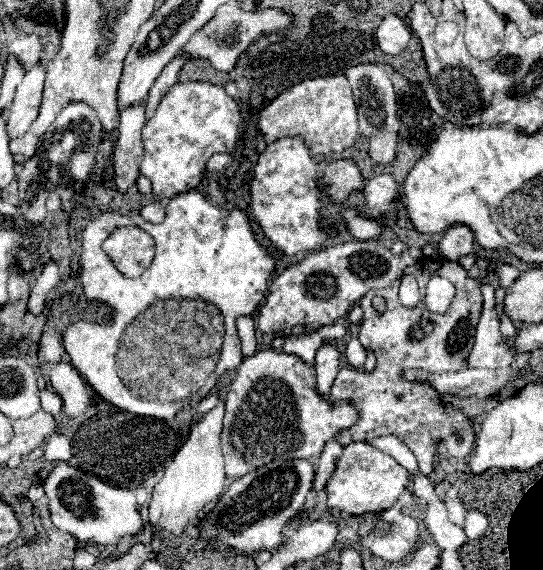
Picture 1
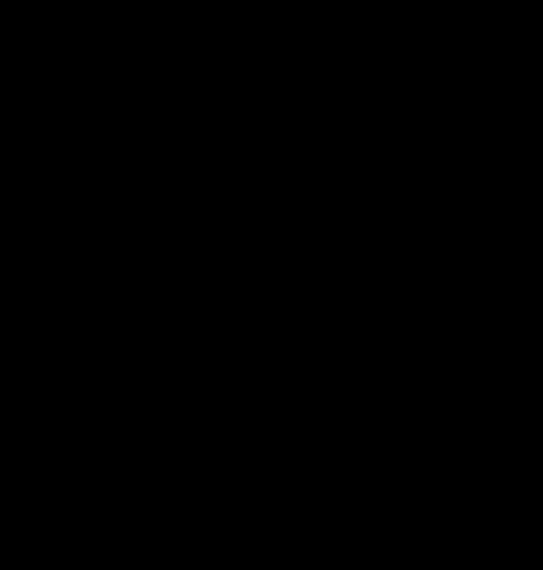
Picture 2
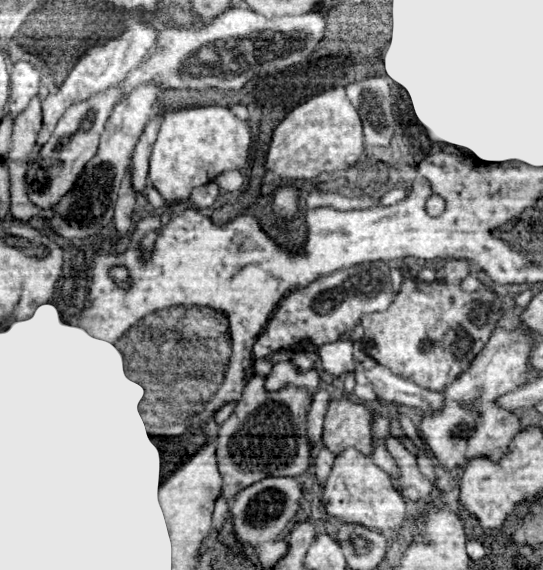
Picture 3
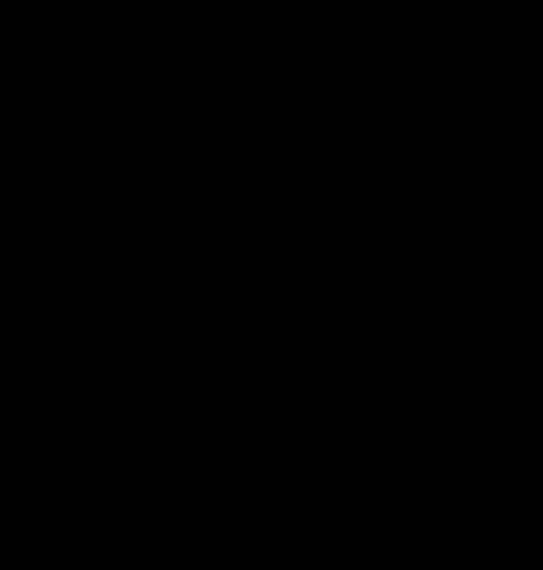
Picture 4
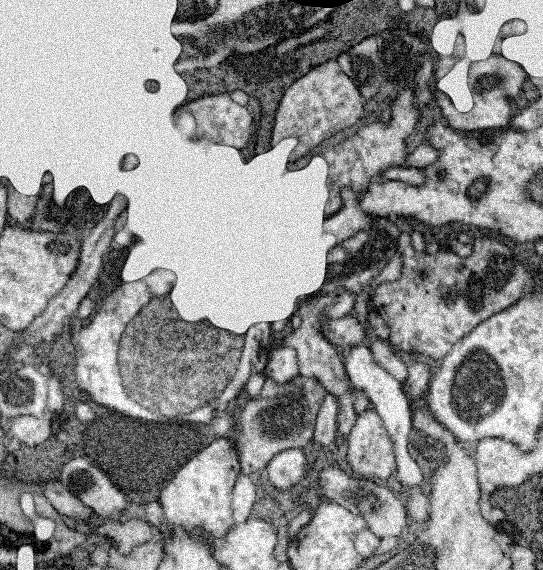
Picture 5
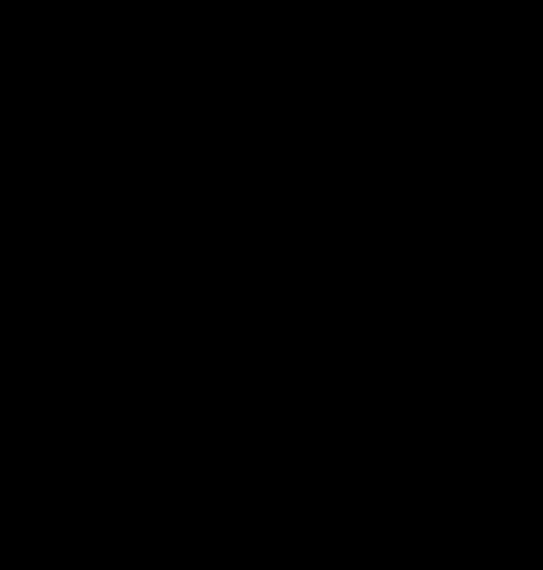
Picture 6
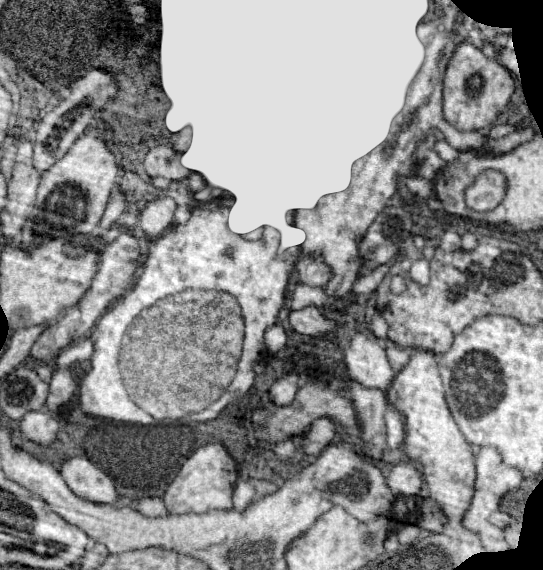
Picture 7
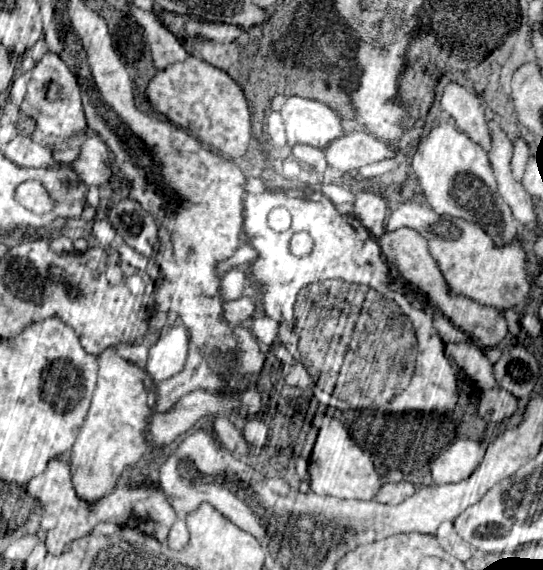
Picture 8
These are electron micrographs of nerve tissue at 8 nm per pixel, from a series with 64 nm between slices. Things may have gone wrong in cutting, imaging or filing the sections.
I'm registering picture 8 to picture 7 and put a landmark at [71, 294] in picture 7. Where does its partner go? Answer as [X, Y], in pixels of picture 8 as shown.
[462, 275]

